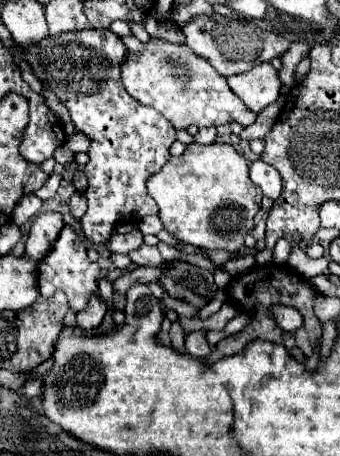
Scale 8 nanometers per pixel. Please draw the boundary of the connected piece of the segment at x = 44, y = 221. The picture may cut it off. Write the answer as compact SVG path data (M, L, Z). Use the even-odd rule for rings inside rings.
M56 211L40 213L32 223L24 257L30 261L40 261L52 249L62 227L64 227L64 223L62 223L60 213L56 213Z

